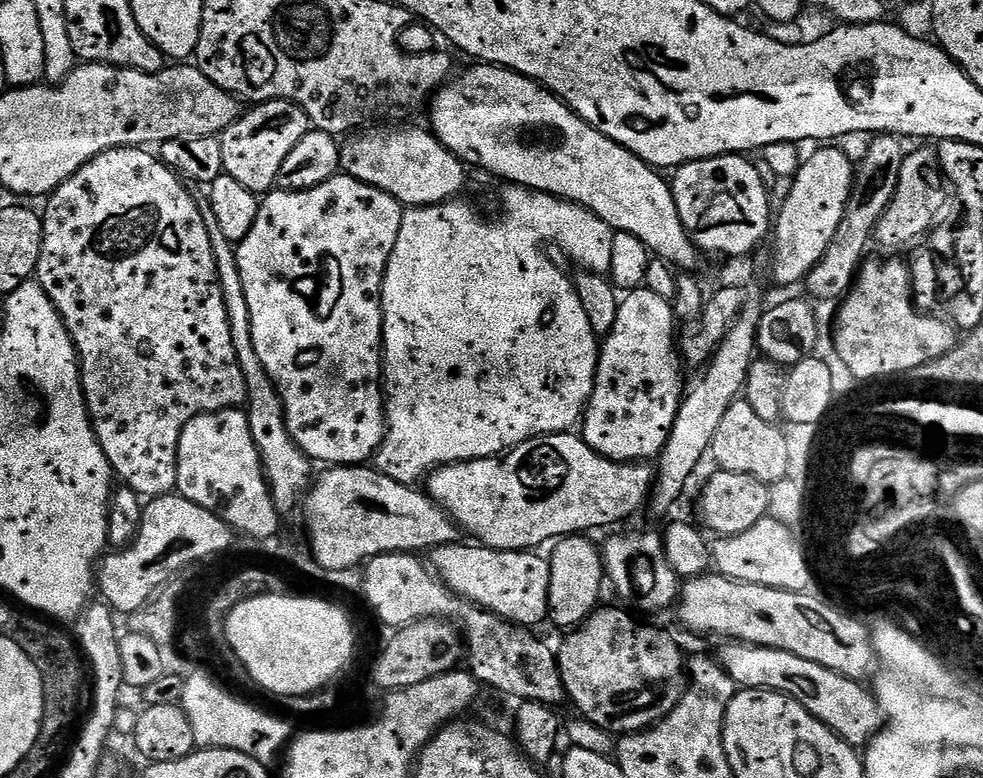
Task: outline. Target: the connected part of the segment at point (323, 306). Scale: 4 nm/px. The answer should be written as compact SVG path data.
M338 174L322 186L314 186L301 192L273 190L260 201L258 218L250 226L250 234L236 248L238 270L242 274L242 287L246 289L246 306L250 306L250 326L254 334L254 350L262 362L264 372L276 388L284 403L284 417L290 434L298 447L313 462L321 460L324 466L360 466L371 461L384 441L386 431L386 401L382 387L382 349L384 346L384 311L380 291L384 289L384 271L394 242L398 242L398 230L402 226L405 209L390 194L358 181L354 177Z

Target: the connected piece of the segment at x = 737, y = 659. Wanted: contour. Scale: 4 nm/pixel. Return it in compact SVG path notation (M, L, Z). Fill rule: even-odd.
M728 642L725 648L718 653L718 659L724 669L730 674L732 681L741 689L763 688L770 692L781 692L792 700L796 700L811 716L818 718L830 730L834 730L844 739L847 744L853 746L867 745L868 741L880 731L882 717L880 708L876 705L875 697L871 691L863 687L863 683L848 680L844 676L834 674L814 662L806 662L806 658L798 658L789 652L774 650L773 648L760 648L756 644L742 644L739 642Z

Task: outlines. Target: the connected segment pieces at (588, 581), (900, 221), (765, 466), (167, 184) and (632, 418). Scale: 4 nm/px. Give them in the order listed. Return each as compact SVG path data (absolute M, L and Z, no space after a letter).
M587 535L566 536L551 545L550 598L548 620L563 630L575 630L596 611L600 600L600 587L606 584L604 561L599 547L591 544Z
M928 146L917 148L920 148L917 152L909 151L905 155L896 193L892 195L888 209L876 223L875 247L880 247L884 252L892 252L888 254L900 254L904 247L907 249L925 239L937 223L936 215L939 214L940 207L944 204L946 180L938 167L935 151Z
M746 399L736 400L726 410L718 431L714 433L710 449L711 459L716 459L715 467L721 472L750 474L763 484L778 482L787 474L788 450L787 438L777 425L766 422L754 414L754 406Z
M143 147L138 148L111 148L102 154L98 154L90 162L86 162L86 166L82 166L76 171L70 179L62 182L62 186L58 186L55 192L47 197L48 205L42 208L42 219L44 222L44 241L42 242L42 250L38 258L38 266L34 277L35 283L42 286L42 290L50 298L50 302L54 302L54 306L58 310L58 314L62 318L62 322L66 326L66 330L70 334L70 338L76 347L76 359L80 362L80 385L84 391L84 405L88 408L88 413L92 419L92 425L96 431L98 442L102 446L102 450L106 454L106 458L110 462L115 479L121 485L130 490L134 490L136 495L141 498L155 498L157 496L166 496L176 492L176 479L178 478L178 466L176 459L178 458L178 442L182 438L182 430L186 430L186 426L194 418L198 418L204 412L224 412L228 408L239 409L241 406L247 405L248 395L246 394L246 378L242 378L242 370L238 366L238 358L234 354L234 338L230 338L230 318L226 318L226 302L222 302L222 286L218 282L218 274L216 273L216 259L214 258L214 250L210 246L210 234L206 230L206 222L200 213L200 205L197 197L192 197L184 187L185 181L177 176L171 168L167 168L161 162L159 155L150 153Z
M643 286L631 289L625 296L619 301L612 332L603 337L600 344L596 385L582 417L582 439L599 456L611 460L652 462L663 452L668 441L668 431L674 426L674 418L680 409L680 401L686 395L678 344L676 348L675 342L672 341L674 309L669 301L658 298L658 294Z

